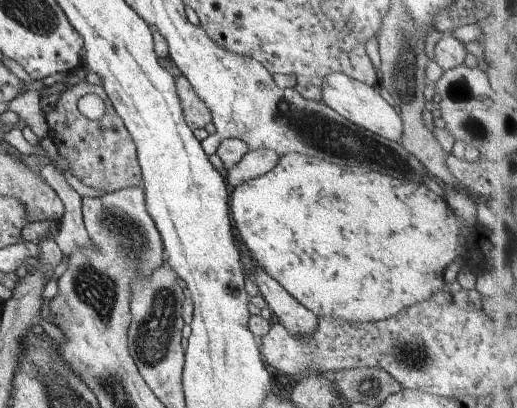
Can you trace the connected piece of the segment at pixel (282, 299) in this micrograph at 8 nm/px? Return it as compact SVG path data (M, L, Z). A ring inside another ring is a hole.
M257 265L250 271L258 273L256 285L260 289L259 294L268 302L269 309L275 316L274 321L292 336L310 336L316 331L318 318L312 311L292 298L262 267Z

